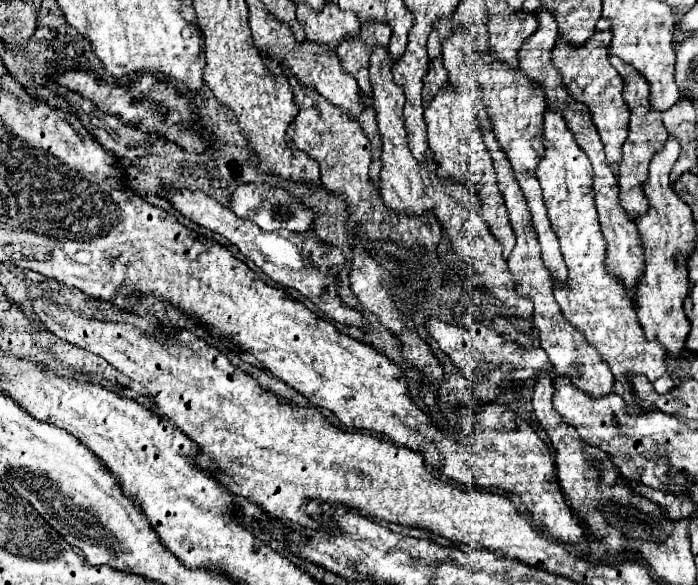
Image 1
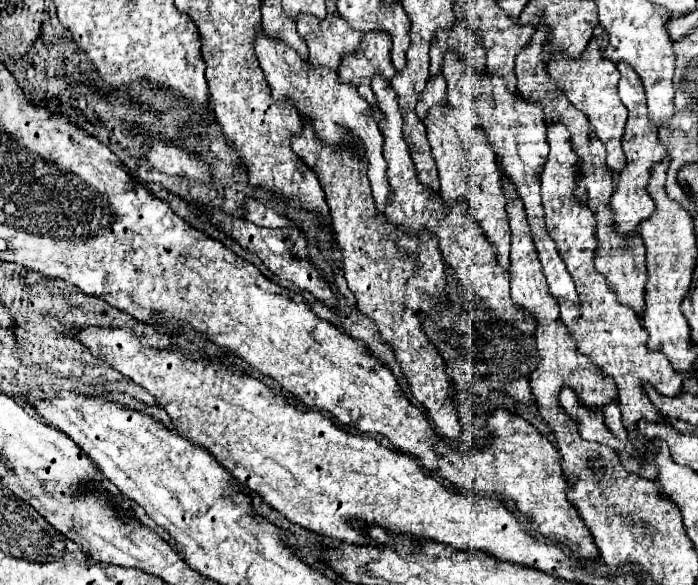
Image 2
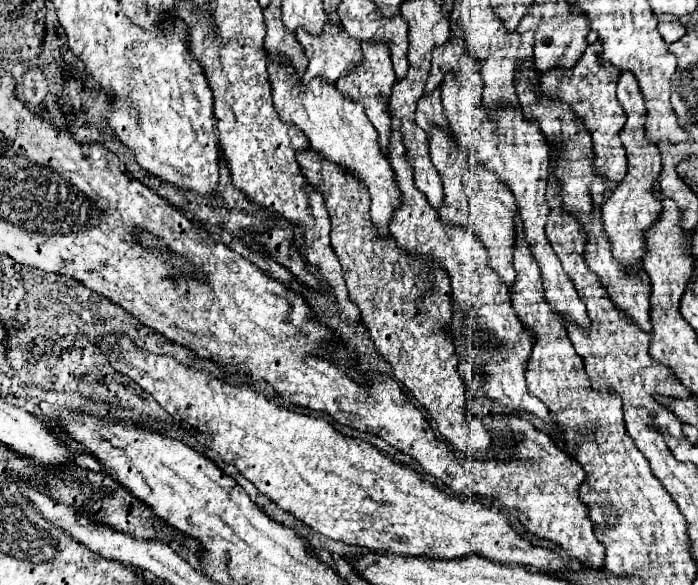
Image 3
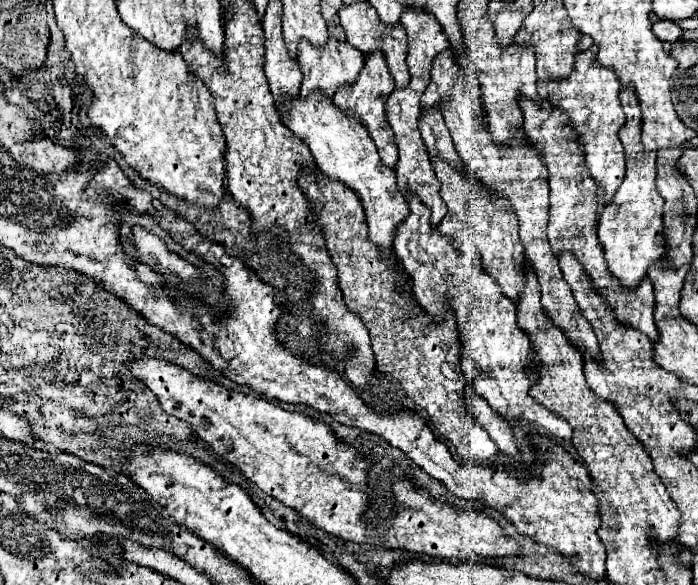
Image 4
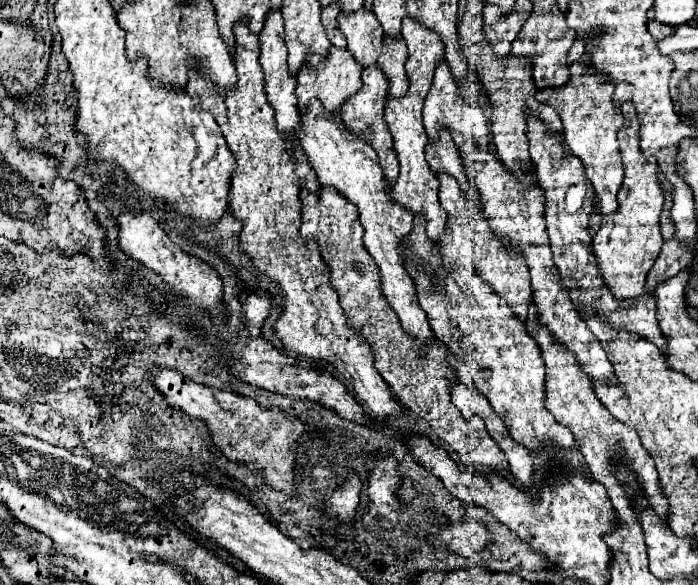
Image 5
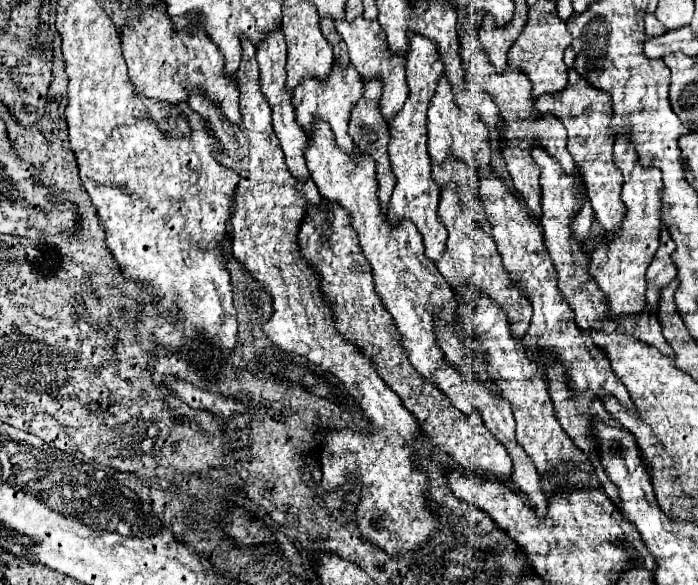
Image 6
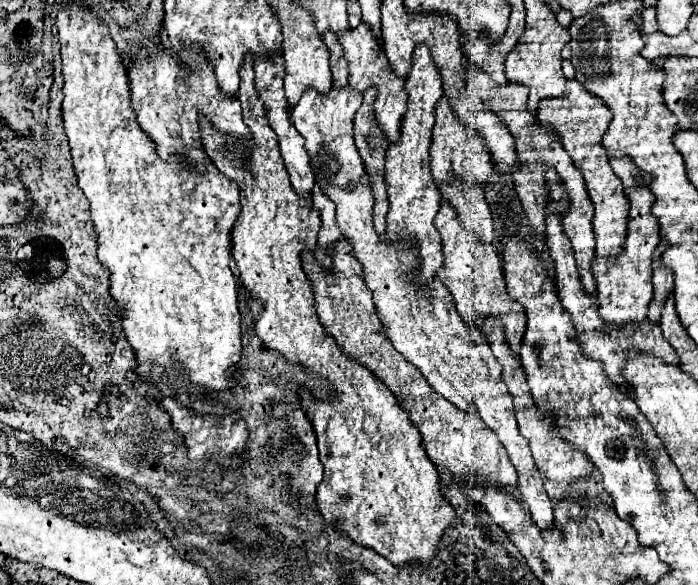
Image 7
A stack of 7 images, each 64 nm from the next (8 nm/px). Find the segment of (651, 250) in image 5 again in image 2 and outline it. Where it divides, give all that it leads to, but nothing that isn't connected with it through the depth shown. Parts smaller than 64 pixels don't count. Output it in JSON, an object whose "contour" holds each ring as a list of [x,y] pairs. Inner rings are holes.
{"contour":[[[616,64],[620,72],[620,84],[618,84],[618,94],[628,108],[628,122],[626,122],[626,132],[622,138],[622,148],[626,154],[626,168],[618,176],[618,186],[616,192],[610,200],[610,206],[614,210],[614,228],[620,234],[630,234],[640,226],[642,220],[646,220],[654,212],[654,202],[646,192],[646,182],[652,174],[652,166],[660,162],[666,156],[664,144],[658,140],[658,128],[652,128],[652,122],[648,120],[648,110],[646,110],[646,96],[644,96],[644,84],[640,84],[640,76],[628,68],[628,64]]]}

